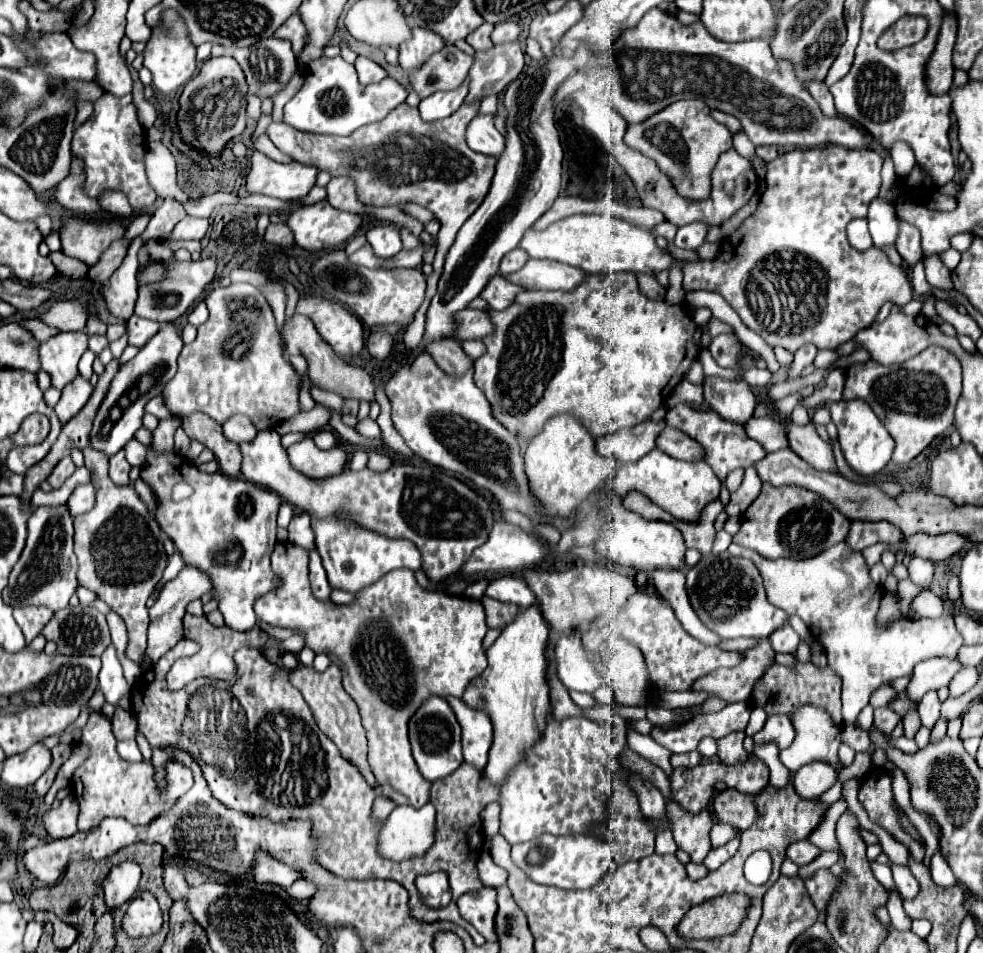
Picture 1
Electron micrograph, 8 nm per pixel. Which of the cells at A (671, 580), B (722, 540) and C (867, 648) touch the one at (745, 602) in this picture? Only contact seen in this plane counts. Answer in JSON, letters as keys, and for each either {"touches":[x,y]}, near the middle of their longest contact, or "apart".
{"A":{"touches":[695,611]},"B":{"touches":[718,553]},"C":{"touches":[761,579]}}

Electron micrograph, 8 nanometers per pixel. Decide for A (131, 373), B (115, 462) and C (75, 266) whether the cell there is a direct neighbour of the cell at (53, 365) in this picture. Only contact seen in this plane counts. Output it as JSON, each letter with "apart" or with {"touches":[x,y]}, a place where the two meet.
{"A":"apart","B":"apart","C":"apart"}

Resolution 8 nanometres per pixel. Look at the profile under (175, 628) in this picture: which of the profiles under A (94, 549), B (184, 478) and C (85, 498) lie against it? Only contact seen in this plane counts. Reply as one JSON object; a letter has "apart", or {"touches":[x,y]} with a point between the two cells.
{"A":{"touches":[147,630]},"B":{"touches":[204,574]},"C":"apart"}

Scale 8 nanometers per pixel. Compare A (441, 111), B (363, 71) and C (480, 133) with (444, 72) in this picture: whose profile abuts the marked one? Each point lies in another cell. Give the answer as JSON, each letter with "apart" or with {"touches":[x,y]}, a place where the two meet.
{"A":{"touches":[445,90]},"B":"apart","C":"apart"}

